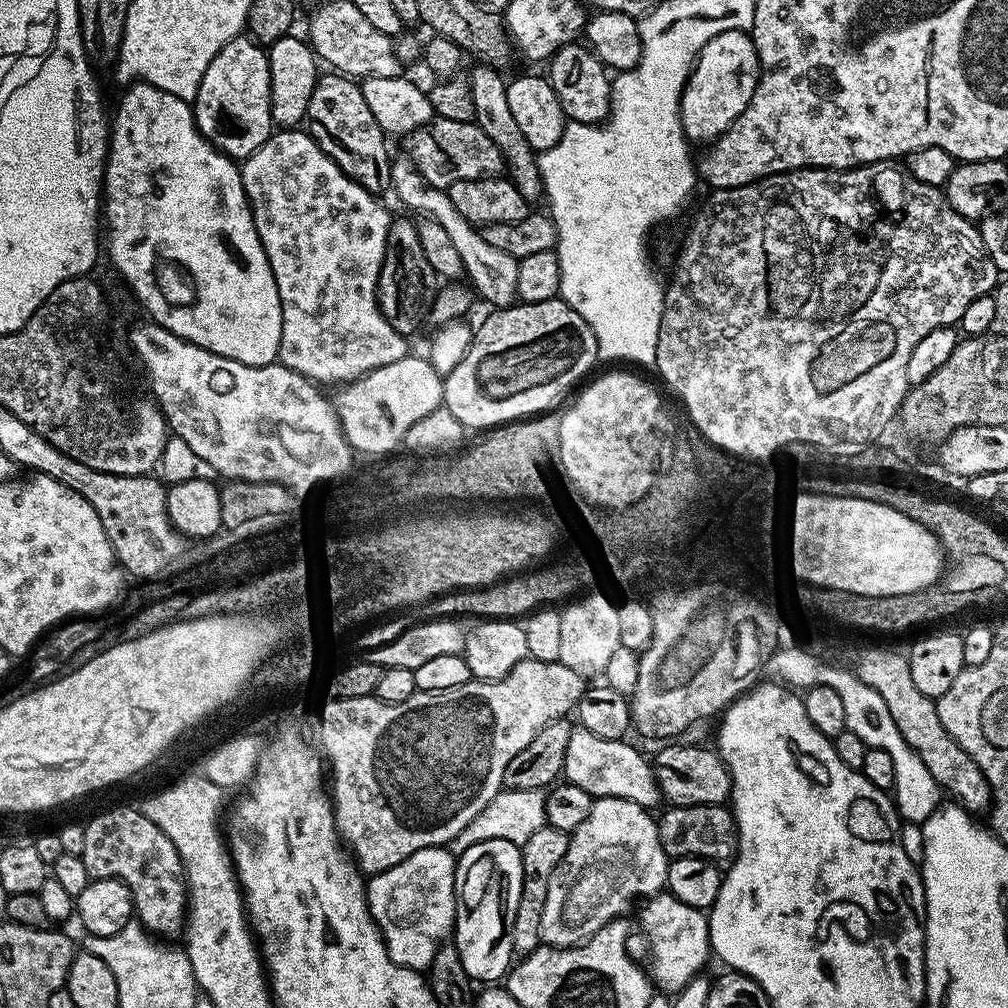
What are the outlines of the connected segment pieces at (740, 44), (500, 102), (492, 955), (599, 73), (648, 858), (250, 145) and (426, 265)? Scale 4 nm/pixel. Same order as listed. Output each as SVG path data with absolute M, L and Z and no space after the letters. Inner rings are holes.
M726 30L710 38L710 42L706 42L700 55L696 57L692 73L688 75L688 81L684 83L684 92L680 95L680 125L684 127L685 137L692 142L695 140L711 142L718 139L740 117L742 110L746 110L756 89L756 83L760 81L760 74L756 47L747 31Z
M477 63L475 67L473 72L467 73L470 94L474 98L474 110L476 111L474 123L484 131L486 138L490 138L490 142L498 146L498 150L504 156L507 179L512 181L514 187L529 202L536 202L536 199L544 196L544 183L536 165L537 153L532 151L526 138L522 138L522 130L515 121L514 114L510 114L510 102L506 102L508 86L505 77L500 77L501 73L490 64Z
M505 840L478 842L457 859L454 943L474 982L503 981L513 967L514 910L521 894L522 858L517 845Z
M580 42L564 44L552 53L546 67L546 79L554 94L558 94L558 102L571 123L603 124L607 121L612 106L612 80L609 69L591 48Z
M601 796L593 799L590 806L590 814L586 814L586 822L582 822L582 826L578 826L570 834L568 849L562 858L562 862L558 862L558 870L554 870L554 874L550 874L550 891L546 893L546 907L542 910L542 930L540 931L540 939L549 948L575 948L577 944L594 935L598 930L602 930L602 926L606 926L609 920L614 920L625 915L624 911L635 902L639 896L643 898L651 898L661 891L668 882L668 865L670 857L664 852L664 847L660 841L660 835L656 829L657 821L652 816L653 813L649 809L638 806L629 800L622 798L610 798L609 796Z
M241 34L226 42L206 66L194 101L196 125L203 136L225 156L253 156L274 131L270 114L268 53L255 40Z
M397 215L393 218L386 234L388 245L376 287L376 301L386 322L390 322L390 326L394 326L398 334L408 338L411 337L411 332L416 332L423 326L424 320L426 324L429 319L432 297L438 291L438 277L418 242L416 220L404 216Z

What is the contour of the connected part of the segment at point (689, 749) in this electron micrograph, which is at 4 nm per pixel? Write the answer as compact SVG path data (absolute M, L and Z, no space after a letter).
M668 742L657 754L656 760L651 761L652 773L656 775L656 781L660 787L661 797L669 805L681 808L682 806L698 806L699 804L724 804L732 794L732 779L728 773L728 767L724 765L724 759L720 757L715 747L699 748L696 744L676 744L680 742Z

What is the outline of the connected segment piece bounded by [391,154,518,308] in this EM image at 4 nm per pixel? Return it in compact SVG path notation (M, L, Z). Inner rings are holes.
M400 154L400 157L397 155L392 161L391 191L396 192L397 198L409 208L407 209L409 213L420 212L412 214L419 214L421 217L438 222L438 226L446 230L446 235L454 242L454 247L462 257L467 283L471 285L479 299L481 296L482 299L489 300L496 308L509 307L517 299L518 261L510 254L498 250L498 246L490 246L490 242L486 242L483 231L466 218L462 218L458 210L454 210L454 202L450 202L447 191L430 186L430 182L422 178L418 166L414 166L414 162L406 154Z

